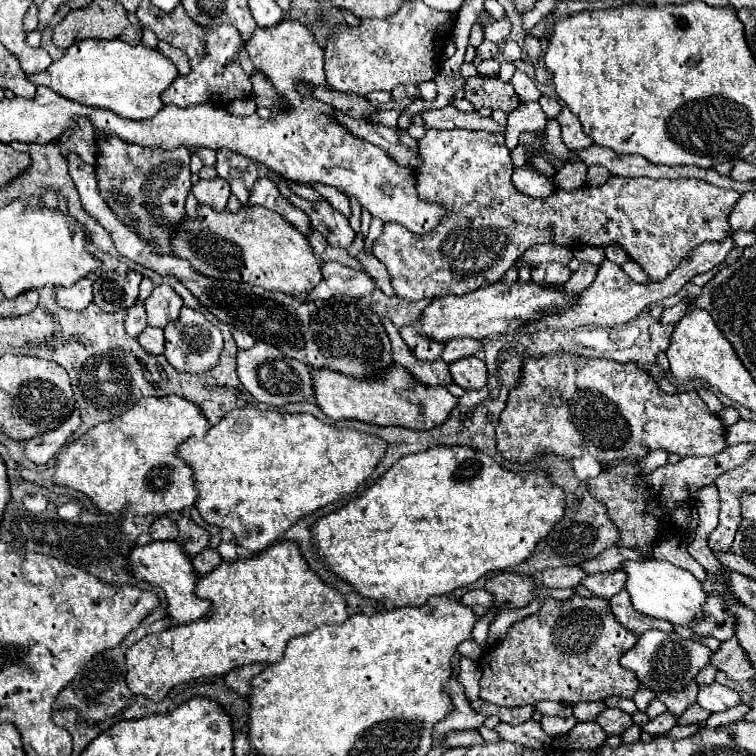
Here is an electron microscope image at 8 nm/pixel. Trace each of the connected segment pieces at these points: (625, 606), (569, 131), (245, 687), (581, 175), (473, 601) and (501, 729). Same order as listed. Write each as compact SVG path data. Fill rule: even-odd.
M621 590L617 596L613 596L613 600L609 600L609 606L611 606L611 612L617 618L617 622L623 628L631 630L635 636L641 636L645 630L651 630L651 628L657 628L657 630L663 630L663 632L673 630L673 624L669 624L667 620L647 618L647 616L637 614L633 610L633 606L629 602L629 594L625 590Z
M565 106L561 110L561 114L557 116L557 122L561 124L561 140L563 140L563 144L567 148L571 148L571 150L585 150L585 148L595 144L593 138L583 132L581 122Z
M249 664L249 666L241 666L231 670L229 674L223 676L223 682L227 688L231 688L233 692L237 692L239 696L247 696L249 694L249 680L253 676L257 676L257 672L261 672L265 666L261 664Z
M583 162L565 164L561 170L557 170L557 174L553 176L553 182L557 188L577 190L585 184L585 174L587 174L587 166Z
M483 588L465 592L459 602L465 604L467 608L471 608L475 612L475 616L483 616L487 610L493 608L493 596L489 596L489 592L485 592Z
M527 720L523 724L497 724L495 728L503 740L507 742L517 742L521 746L527 746L527 748L545 748L551 744L551 738L545 736L545 732L541 732L541 724L535 722L535 720Z

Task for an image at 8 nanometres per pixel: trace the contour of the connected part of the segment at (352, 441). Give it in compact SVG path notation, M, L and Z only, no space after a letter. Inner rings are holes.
M239 408L239 410L233 410L225 420L221 420L219 424L211 426L209 432L201 438L189 438L185 440L179 448L177 448L177 458L181 458L185 464L191 466L193 470L193 480L195 480L195 486L197 486L197 500L195 500L195 508L199 510L201 518L207 522L207 524L215 524L219 528L227 528L233 532L233 538L237 540L239 546L251 550L251 552L261 552L265 550L269 544L273 544L285 530L289 530L299 518L315 512L317 508L341 498L341 496L349 496L357 490L359 484L363 484L369 474L375 470L377 462L381 460L385 452L385 444L381 444L381 440L373 440L373 436L369 434L361 434L357 430L349 430L349 428L335 428L319 418L315 418L313 414L285 414L285 412L275 412L275 410L257 410L257 408Z

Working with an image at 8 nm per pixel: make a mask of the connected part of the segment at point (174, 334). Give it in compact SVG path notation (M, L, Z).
M183 306L181 316L165 326L165 358L177 372L187 374L203 374L213 370L219 364L219 356L223 350L223 336L217 326L213 326L201 312Z

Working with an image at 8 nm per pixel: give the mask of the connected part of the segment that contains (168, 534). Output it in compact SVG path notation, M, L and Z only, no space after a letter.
M161 516L151 524L149 534L153 540L175 540L177 538L177 526L173 520Z

